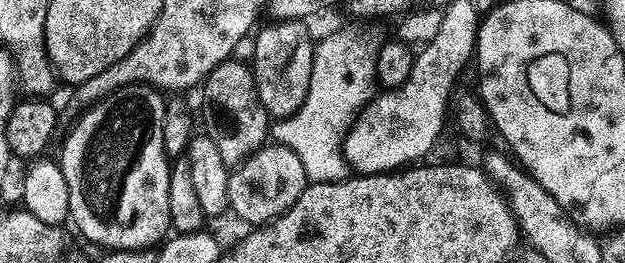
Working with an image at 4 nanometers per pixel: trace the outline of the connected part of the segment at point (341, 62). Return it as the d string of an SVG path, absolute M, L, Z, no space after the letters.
M331 34L328 38L315 42L313 56L313 76L309 80L309 92L296 114L280 118L270 127L269 134L278 145L289 148L301 160L301 168L305 168L308 183L341 182L348 177L349 167L343 158L343 137L350 130L355 119L359 117L363 107L371 101L375 81L376 43L366 42L363 38L350 38L347 34Z

